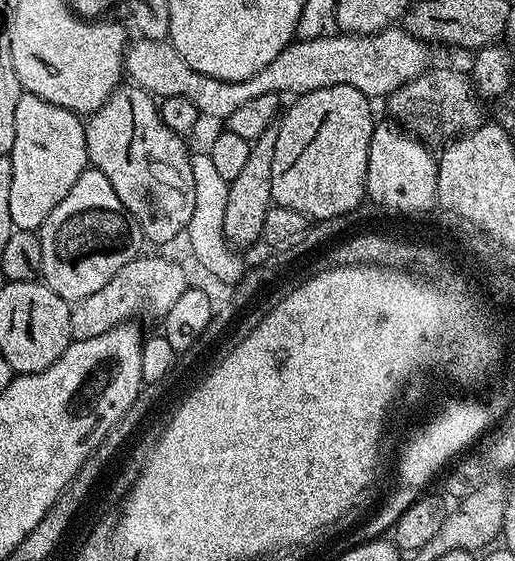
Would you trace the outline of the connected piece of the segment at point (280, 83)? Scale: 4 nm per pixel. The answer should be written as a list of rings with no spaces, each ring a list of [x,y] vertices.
[[[401,26],[384,28],[383,31],[373,32],[369,36],[336,35],[326,34],[314,40],[294,39],[293,43],[284,48],[282,52],[275,54],[272,62],[263,66],[263,70],[259,70],[259,74],[251,74],[251,78],[243,78],[239,82],[227,82],[223,78],[211,78],[207,74],[199,74],[199,70],[191,70],[191,66],[187,66],[187,62],[183,62],[181,55],[173,49],[173,45],[168,40],[137,38],[134,44],[132,41],[126,47],[124,75],[128,79],[130,76],[133,79],[130,81],[136,87],[142,88],[154,98],[166,96],[187,98],[187,102],[195,102],[200,115],[219,118],[225,122],[228,121],[231,114],[235,114],[235,110],[239,110],[239,106],[244,106],[246,102],[255,102],[255,98],[272,92],[278,94],[290,92],[290,97],[296,98],[311,90],[323,90],[327,86],[355,86],[355,90],[359,90],[370,98],[376,98],[376,96],[388,98],[395,90],[399,90],[399,86],[411,82],[411,78],[423,74],[431,66],[431,60],[429,60],[430,45],[426,44],[424,40],[415,38]]]

